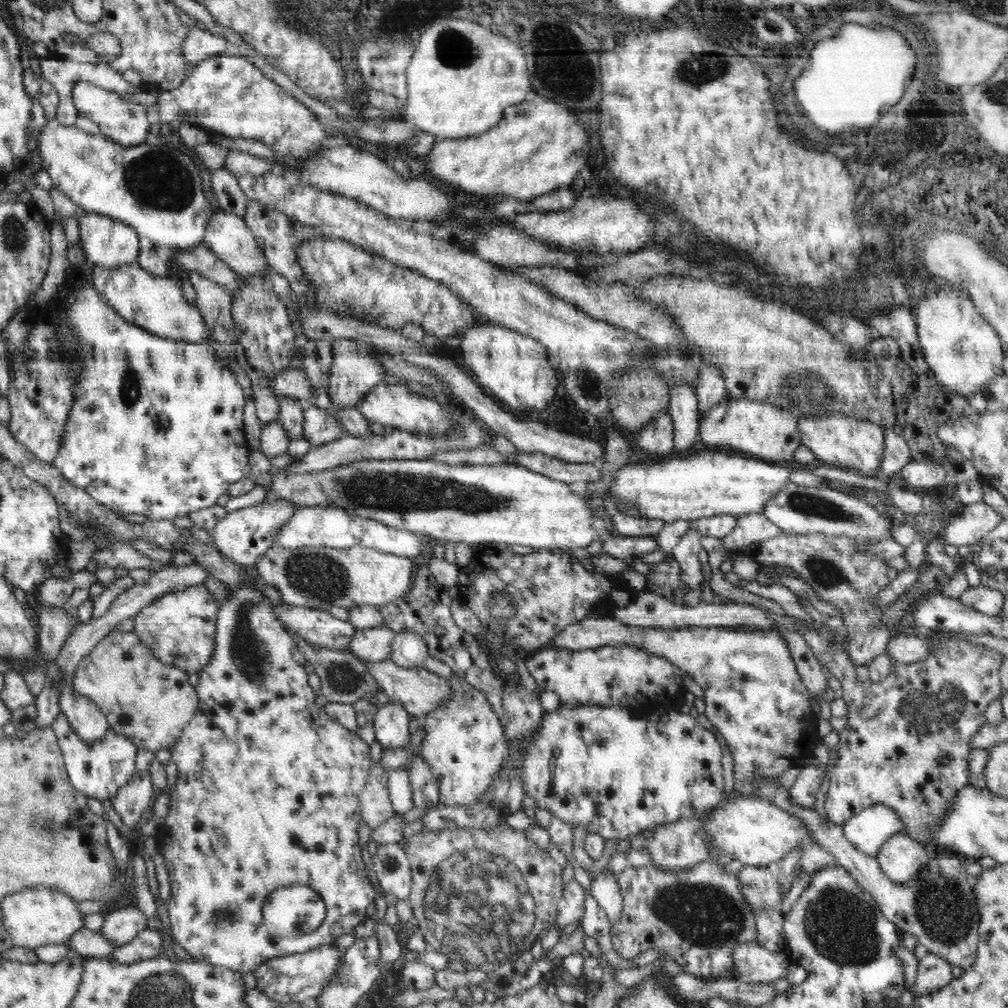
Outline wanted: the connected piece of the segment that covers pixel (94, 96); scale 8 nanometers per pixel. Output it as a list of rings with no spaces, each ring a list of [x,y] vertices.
[[[78,82],[76,88],[72,90],[74,105],[78,110],[78,115],[88,116],[99,125],[99,134],[104,135],[124,147],[142,144],[144,140],[151,137],[150,122],[151,116],[142,104],[136,104],[128,98],[123,98],[118,92],[109,92],[100,86],[95,86],[90,82]]]

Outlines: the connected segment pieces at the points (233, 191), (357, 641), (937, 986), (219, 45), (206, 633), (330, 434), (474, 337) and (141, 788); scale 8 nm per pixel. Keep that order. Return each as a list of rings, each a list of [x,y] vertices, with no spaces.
[[[225,168],[211,170],[212,191],[224,212],[244,216],[249,199],[238,185],[238,180]]]
[[[387,625],[358,629],[350,642],[348,650],[359,661],[380,662],[390,659],[391,646],[395,639],[395,632]]]
[[[928,951],[926,956],[918,961],[913,992],[936,992],[946,987],[954,979],[952,967],[944,958]]]
[[[194,27],[184,40],[184,59],[190,65],[196,65],[210,56],[226,54],[226,40],[210,30]]]
[[[204,584],[190,586],[187,590],[166,594],[140,610],[134,616],[134,631],[163,664],[180,668],[190,676],[201,672],[212,661],[219,606]]]
[[[307,405],[303,414],[303,436],[310,442],[310,446],[320,446],[332,442],[333,440],[340,439],[344,435],[342,423],[322,407],[316,405]]]
[[[486,317],[465,328],[461,338],[461,352],[473,379],[505,408],[518,415],[533,416],[554,400],[560,377],[551,365],[545,346],[538,340]]]
[[[147,773],[132,777],[111,799],[112,807],[120,815],[126,832],[132,832],[141,822],[142,812],[152,807],[152,779]]]

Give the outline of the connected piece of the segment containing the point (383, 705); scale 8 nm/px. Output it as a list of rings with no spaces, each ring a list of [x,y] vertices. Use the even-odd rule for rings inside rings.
[[[378,700],[374,728],[376,740],[383,749],[404,751],[410,742],[409,712],[399,703]]]

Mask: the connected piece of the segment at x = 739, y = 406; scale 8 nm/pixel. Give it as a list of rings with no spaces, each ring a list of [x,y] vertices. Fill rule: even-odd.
[[[730,394],[699,418],[699,431],[706,447],[716,450],[738,451],[746,456],[762,459],[770,463],[784,464],[792,461],[794,451],[801,443],[796,415],[794,415],[792,409],[776,407],[776,405],[766,403],[766,401],[758,401],[758,399],[732,397]]]

